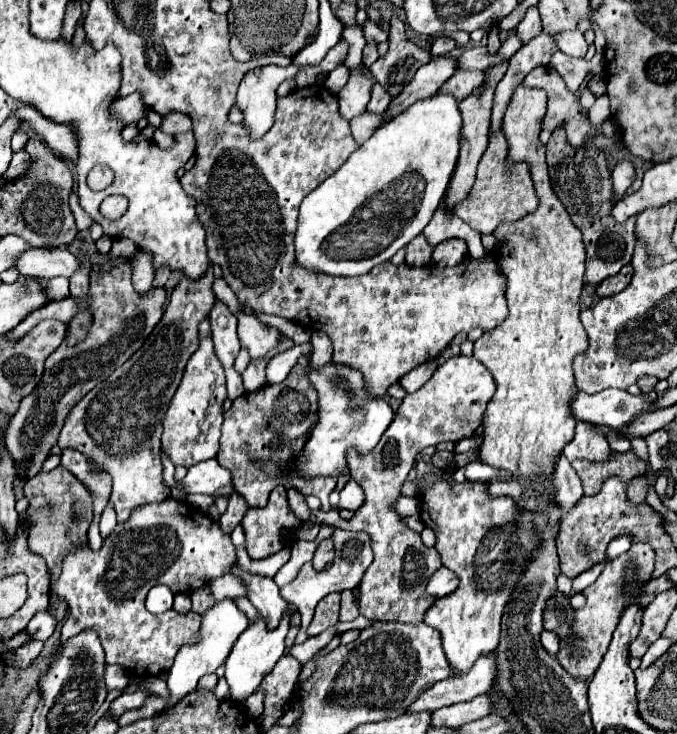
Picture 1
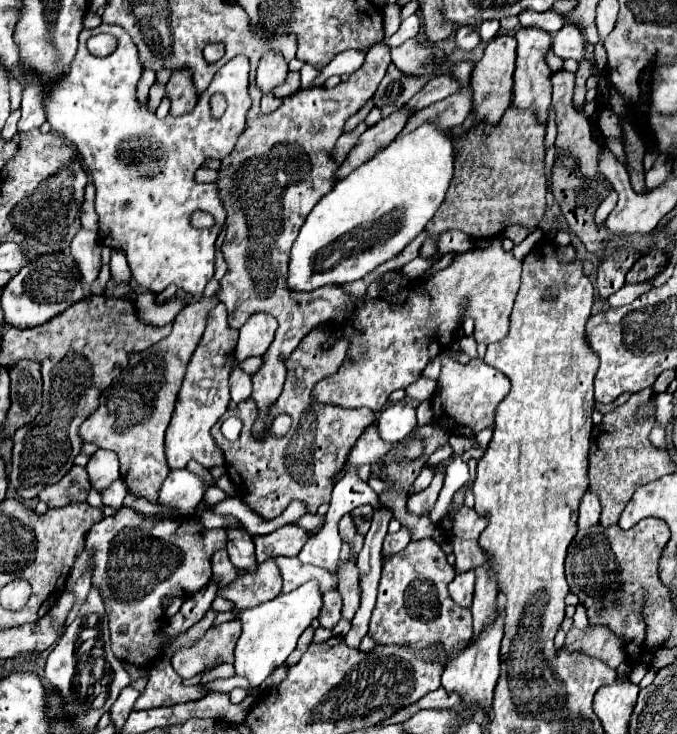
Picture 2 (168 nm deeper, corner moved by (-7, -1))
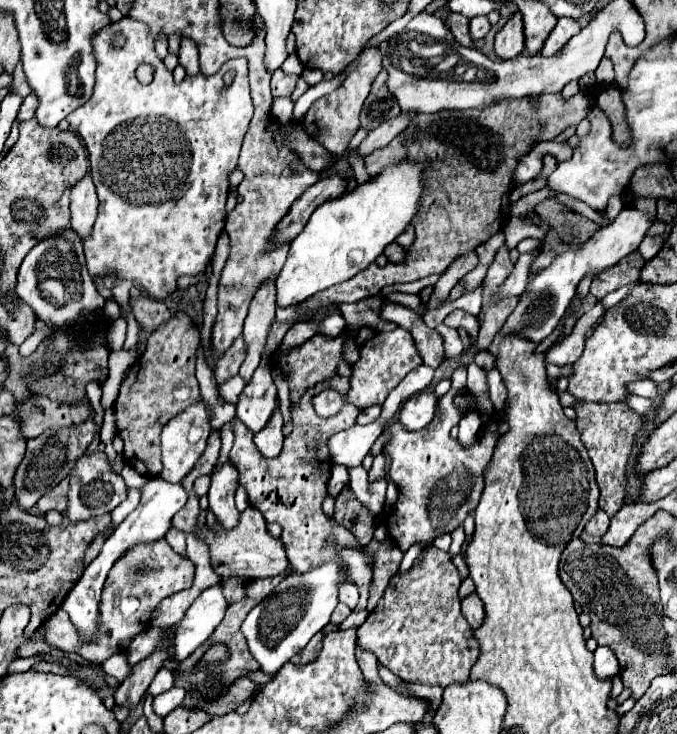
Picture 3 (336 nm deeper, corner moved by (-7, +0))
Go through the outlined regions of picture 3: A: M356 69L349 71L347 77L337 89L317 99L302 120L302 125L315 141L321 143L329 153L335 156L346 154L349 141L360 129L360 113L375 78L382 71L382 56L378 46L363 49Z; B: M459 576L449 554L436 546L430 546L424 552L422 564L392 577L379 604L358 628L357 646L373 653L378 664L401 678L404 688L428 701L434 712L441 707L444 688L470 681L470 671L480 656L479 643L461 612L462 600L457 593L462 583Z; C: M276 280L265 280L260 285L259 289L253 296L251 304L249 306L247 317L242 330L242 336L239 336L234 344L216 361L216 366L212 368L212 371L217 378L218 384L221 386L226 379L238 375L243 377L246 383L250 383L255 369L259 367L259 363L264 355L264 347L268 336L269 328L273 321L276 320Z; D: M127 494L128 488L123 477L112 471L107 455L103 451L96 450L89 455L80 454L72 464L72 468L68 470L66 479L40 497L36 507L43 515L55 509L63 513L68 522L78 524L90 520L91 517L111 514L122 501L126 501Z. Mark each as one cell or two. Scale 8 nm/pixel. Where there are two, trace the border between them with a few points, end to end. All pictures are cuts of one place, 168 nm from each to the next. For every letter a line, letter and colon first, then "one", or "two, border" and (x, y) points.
A: one
B: two, border (404, 682), (437, 684), (443, 688)
C: two, border (242, 335), (247, 349), (245, 359), (240, 364), (239, 373)
D: two, border (67, 477), (66, 495), (64, 513)

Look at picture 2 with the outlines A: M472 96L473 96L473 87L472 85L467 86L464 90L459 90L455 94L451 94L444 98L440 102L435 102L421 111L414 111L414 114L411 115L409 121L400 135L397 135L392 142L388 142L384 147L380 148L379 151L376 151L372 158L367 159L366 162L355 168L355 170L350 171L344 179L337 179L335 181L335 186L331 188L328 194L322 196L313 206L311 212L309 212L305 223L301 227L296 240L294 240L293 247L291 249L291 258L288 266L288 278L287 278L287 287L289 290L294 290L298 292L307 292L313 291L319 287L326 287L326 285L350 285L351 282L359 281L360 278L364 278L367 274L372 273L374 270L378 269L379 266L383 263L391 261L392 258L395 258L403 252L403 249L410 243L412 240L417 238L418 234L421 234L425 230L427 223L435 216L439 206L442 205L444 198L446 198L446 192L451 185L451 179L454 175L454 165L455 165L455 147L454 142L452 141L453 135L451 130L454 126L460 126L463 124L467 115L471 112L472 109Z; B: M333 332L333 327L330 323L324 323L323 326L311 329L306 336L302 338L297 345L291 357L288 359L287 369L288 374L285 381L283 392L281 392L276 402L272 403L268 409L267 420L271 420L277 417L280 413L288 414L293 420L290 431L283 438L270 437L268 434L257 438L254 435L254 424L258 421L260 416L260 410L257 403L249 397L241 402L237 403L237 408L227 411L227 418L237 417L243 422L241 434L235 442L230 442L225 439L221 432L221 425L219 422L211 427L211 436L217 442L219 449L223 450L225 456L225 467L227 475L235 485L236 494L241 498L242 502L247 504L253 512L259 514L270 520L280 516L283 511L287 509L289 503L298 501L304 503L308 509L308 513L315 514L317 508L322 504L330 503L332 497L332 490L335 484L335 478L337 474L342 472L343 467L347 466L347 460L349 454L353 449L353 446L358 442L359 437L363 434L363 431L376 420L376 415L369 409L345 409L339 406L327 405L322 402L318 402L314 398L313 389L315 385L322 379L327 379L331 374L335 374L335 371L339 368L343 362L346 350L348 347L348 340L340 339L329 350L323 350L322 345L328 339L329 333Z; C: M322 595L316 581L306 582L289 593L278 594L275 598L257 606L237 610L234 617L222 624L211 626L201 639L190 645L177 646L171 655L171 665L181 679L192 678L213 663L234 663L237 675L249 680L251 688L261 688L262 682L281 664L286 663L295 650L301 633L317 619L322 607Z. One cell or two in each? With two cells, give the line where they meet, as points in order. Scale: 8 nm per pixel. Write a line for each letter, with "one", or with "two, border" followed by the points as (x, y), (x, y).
A: two, border (449, 131), (443, 129), (434, 121), (425, 121), (412, 130), (400, 135)
B: one
C: two, border (234, 616), (241, 626), (240, 634), (233, 648), (234, 662)

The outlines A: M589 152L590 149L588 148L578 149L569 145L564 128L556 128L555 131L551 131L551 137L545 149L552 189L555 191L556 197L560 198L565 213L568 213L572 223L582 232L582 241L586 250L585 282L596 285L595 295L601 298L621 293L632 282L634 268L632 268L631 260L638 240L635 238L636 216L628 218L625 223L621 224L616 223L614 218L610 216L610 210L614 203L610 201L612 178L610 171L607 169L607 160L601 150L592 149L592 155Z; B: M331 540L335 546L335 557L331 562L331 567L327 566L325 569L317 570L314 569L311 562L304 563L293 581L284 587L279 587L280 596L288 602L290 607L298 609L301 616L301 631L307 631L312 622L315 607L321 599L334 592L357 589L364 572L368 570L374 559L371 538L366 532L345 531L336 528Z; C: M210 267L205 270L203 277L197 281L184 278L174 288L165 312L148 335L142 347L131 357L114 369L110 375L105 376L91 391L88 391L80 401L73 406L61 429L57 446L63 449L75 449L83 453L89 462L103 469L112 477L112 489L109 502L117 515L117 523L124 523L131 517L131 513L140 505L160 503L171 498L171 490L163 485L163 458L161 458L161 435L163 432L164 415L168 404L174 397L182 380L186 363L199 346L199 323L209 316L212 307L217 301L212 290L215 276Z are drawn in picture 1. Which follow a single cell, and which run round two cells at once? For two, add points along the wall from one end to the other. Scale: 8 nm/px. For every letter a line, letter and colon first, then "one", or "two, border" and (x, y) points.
A: two, border (630, 264), (625, 264), (615, 274), (606, 277), (596, 286)
B: one
C: one

